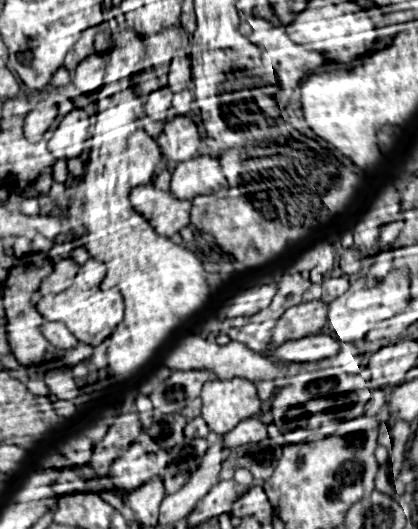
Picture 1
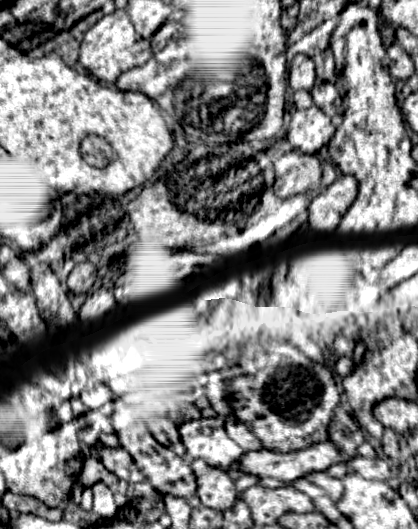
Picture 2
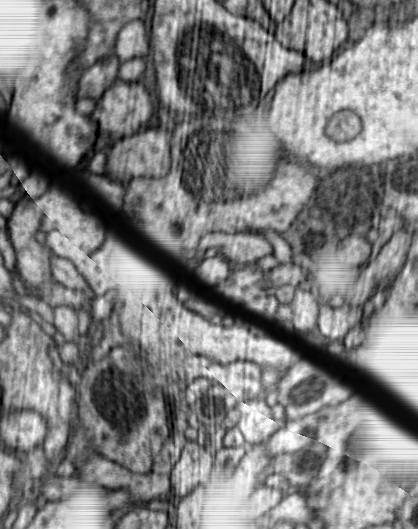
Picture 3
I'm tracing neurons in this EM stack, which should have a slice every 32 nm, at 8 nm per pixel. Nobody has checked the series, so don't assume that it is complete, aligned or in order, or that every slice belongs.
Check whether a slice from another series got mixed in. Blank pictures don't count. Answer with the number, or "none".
none

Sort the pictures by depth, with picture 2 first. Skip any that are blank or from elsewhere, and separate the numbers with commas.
2, 3, 1

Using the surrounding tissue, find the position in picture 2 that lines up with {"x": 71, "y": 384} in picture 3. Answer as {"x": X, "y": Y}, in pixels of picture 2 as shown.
{"x": 344, "y": 377}

